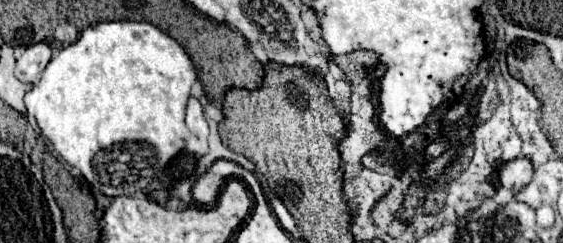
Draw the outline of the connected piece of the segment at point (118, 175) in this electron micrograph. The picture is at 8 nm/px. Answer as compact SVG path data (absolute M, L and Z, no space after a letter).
M107 21L107 23L97 23L93 27L87 27L79 39L63 49L59 49L53 59L47 63L41 79L33 89L25 95L25 107L29 115L35 117L41 133L51 141L53 149L71 165L81 171L81 175L91 183L93 189L101 191L107 197L121 197L121 195L135 195L137 191L143 191L157 175L163 173L165 165L185 147L185 141L189 137L189 131L185 129L185 107L187 99L191 95L191 87L197 79L195 67L189 59L189 55L183 51L183 47L171 39L167 33L159 31L151 23L145 21Z

